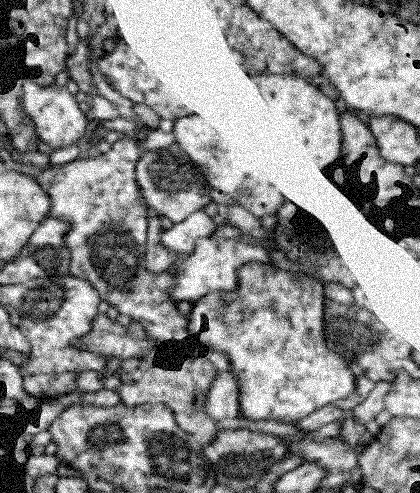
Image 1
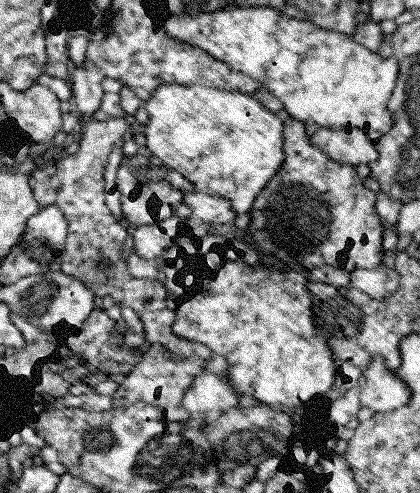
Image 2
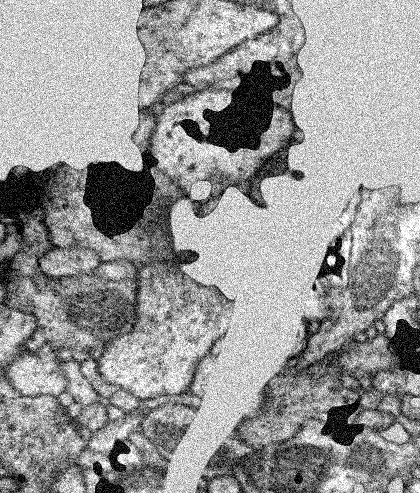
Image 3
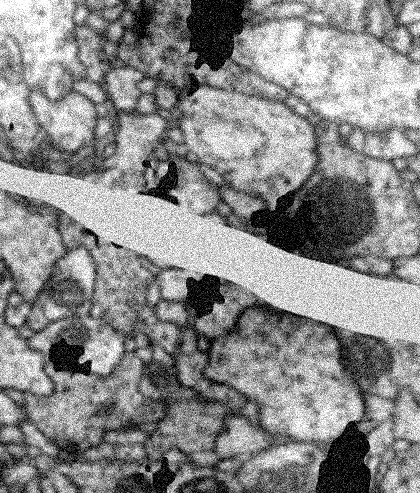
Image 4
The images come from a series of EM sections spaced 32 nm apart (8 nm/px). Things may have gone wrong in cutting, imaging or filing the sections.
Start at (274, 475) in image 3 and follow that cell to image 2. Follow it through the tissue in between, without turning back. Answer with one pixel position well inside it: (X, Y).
(127, 454)

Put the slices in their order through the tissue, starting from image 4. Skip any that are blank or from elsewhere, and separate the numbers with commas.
4, 2, 1, 3

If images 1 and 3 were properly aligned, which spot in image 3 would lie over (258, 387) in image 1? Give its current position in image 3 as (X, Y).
(180, 368)

